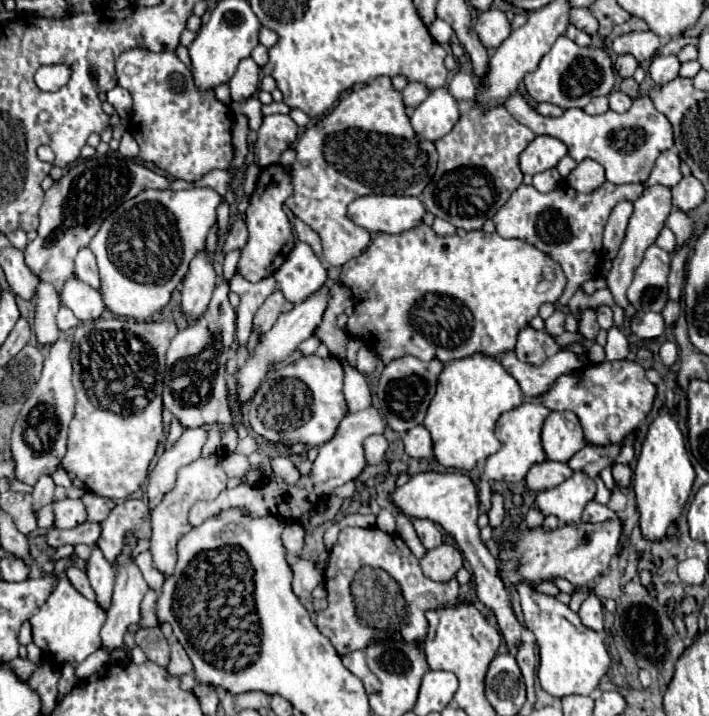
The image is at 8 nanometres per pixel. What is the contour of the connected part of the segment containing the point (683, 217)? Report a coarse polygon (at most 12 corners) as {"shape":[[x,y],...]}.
{"shape":[[672,211],[665,226],[676,237],[679,250],[691,236],[692,219],[685,212]]}

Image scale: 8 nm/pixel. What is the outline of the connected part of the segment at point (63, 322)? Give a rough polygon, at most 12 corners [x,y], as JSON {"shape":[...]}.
{"shape":[[60,308],[56,324],[60,330],[70,332],[80,320],[68,310]]}

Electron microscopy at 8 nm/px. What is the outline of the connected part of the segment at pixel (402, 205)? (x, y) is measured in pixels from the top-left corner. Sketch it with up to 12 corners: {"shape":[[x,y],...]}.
{"shape":[[360,196],[348,218],[368,232],[420,224],[414,196]]}

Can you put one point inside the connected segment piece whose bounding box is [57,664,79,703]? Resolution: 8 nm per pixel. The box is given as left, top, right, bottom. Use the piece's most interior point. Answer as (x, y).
(67, 681)

